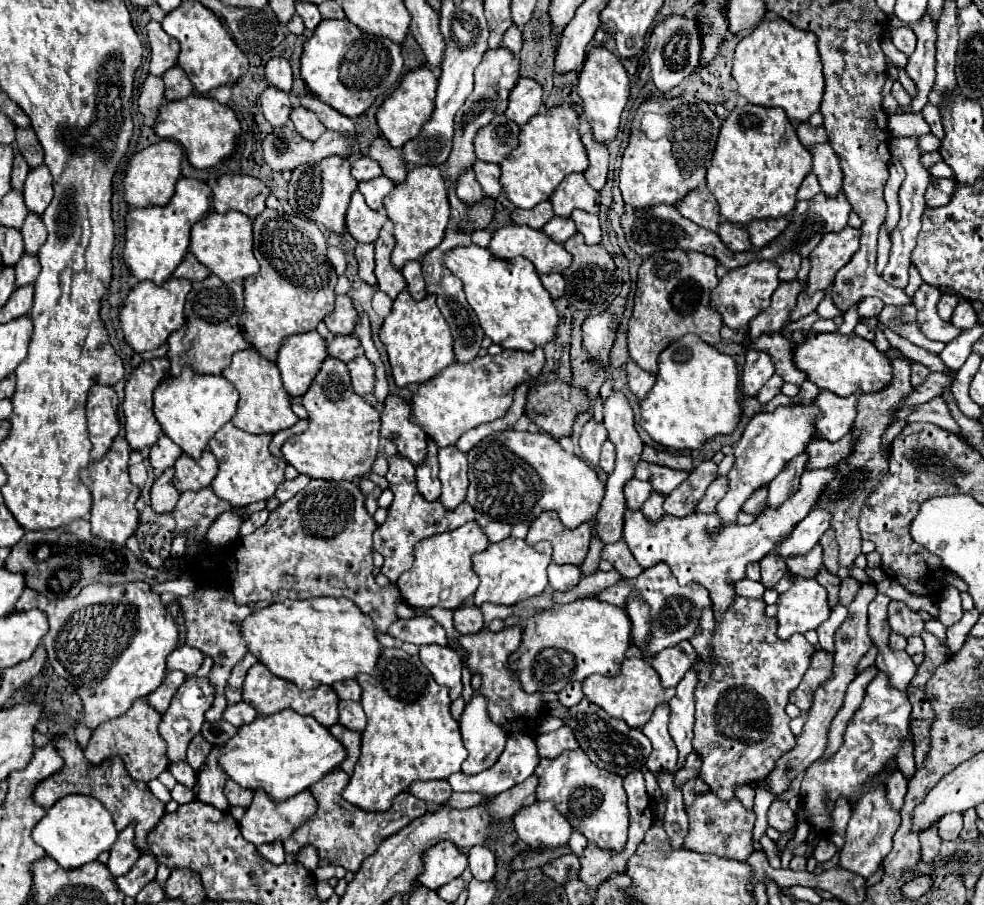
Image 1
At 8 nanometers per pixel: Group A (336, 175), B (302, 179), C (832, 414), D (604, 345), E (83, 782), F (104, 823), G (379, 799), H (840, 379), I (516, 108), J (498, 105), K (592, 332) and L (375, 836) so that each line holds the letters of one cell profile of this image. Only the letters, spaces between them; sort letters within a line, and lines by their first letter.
A B
C
D K
E
F
G
H
I
J
L

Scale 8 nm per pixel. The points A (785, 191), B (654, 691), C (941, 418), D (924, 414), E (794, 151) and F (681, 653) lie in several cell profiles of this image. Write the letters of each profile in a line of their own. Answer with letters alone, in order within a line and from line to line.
A E
B
C D
F

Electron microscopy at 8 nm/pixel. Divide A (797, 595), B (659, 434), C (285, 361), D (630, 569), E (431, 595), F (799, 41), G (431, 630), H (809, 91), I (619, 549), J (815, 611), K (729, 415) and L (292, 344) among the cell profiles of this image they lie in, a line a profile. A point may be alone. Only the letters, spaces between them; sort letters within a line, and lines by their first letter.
A J
B K
C L
D I
E
F H
G

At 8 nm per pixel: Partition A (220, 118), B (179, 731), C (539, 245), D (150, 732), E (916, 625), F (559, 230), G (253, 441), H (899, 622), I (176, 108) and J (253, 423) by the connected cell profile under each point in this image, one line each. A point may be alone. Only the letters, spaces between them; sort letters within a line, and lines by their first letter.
A I
B
C
D
E H
F
G
J

